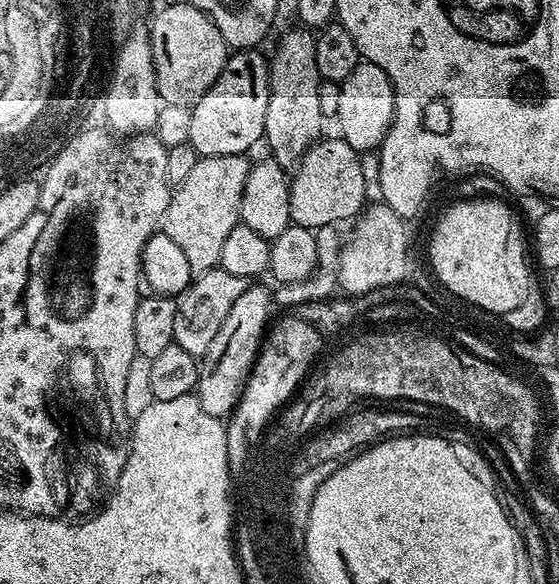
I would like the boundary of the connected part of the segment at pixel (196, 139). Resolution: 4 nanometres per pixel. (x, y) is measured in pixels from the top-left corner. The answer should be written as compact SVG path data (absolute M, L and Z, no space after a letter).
M236 50L229 55L214 86L190 108L193 117L188 143L197 157L242 156L265 139L266 106L270 106L268 65L260 50Z

